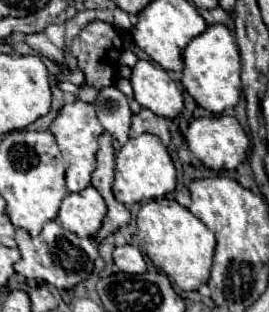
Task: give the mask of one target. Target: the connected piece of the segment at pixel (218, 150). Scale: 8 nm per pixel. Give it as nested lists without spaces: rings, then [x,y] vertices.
[[[217,115],[217,117],[197,117],[187,129],[187,145],[193,155],[209,169],[215,171],[235,171],[239,163],[245,161],[249,139],[233,115]]]

